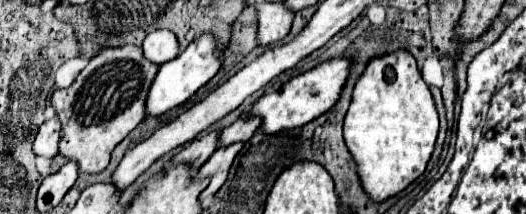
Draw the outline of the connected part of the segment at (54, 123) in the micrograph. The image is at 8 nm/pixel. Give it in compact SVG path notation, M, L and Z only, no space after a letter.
M57 118L45 120L39 126L33 150L35 150L37 156L53 158L53 156L59 154L59 140L61 140L61 122Z

